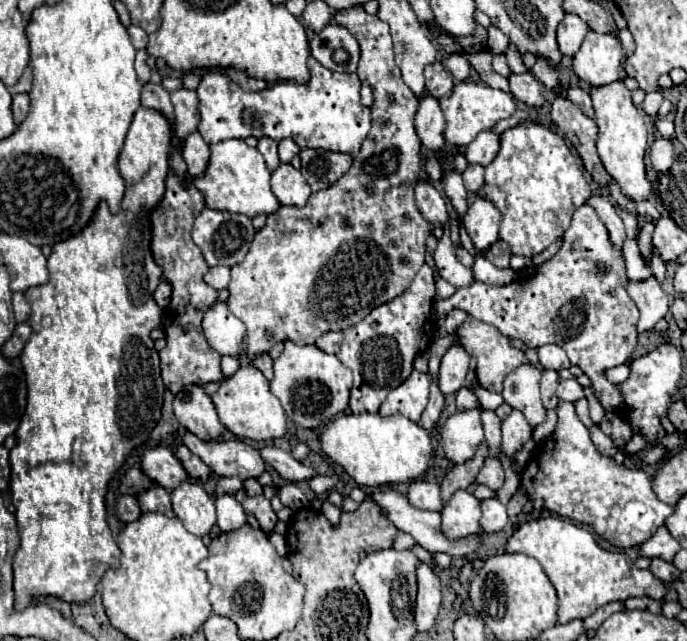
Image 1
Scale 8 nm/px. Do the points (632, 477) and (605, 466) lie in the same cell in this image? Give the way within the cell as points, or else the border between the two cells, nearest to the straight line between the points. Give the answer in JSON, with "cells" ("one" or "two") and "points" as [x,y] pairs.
{"cells":"one","points":[[618,476]]}

